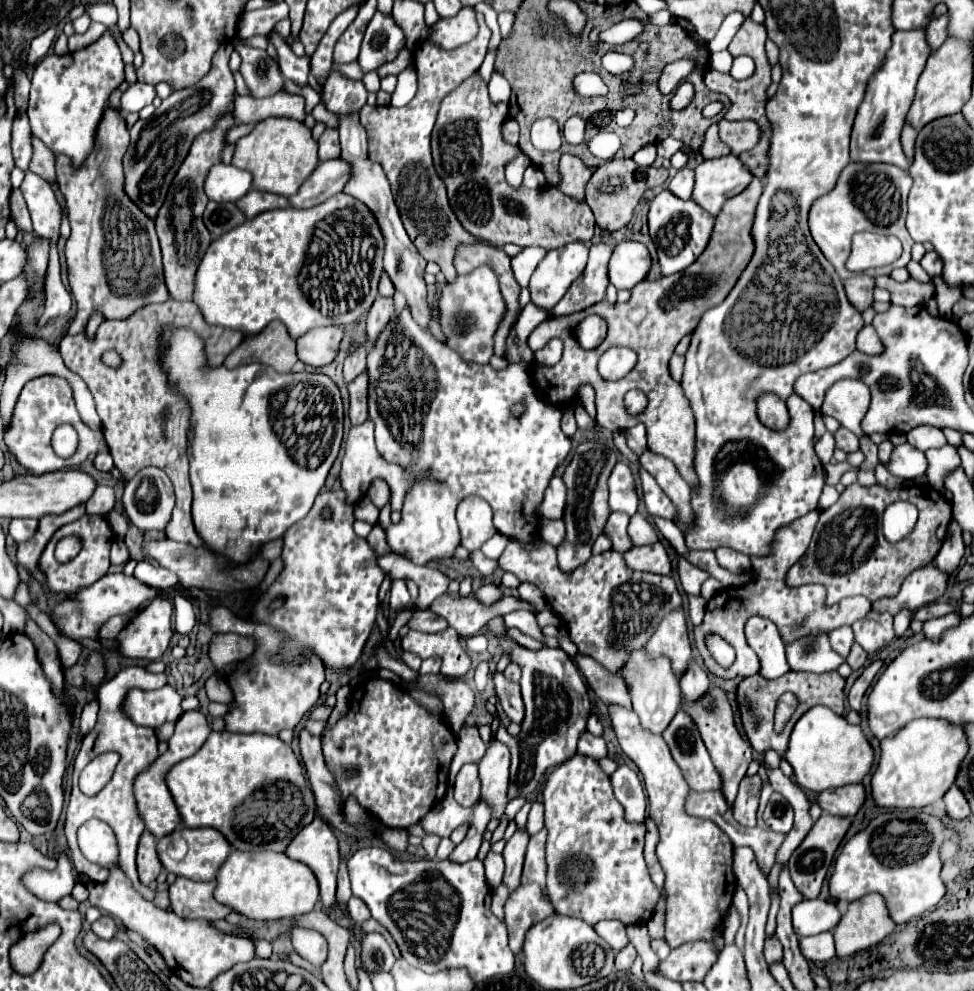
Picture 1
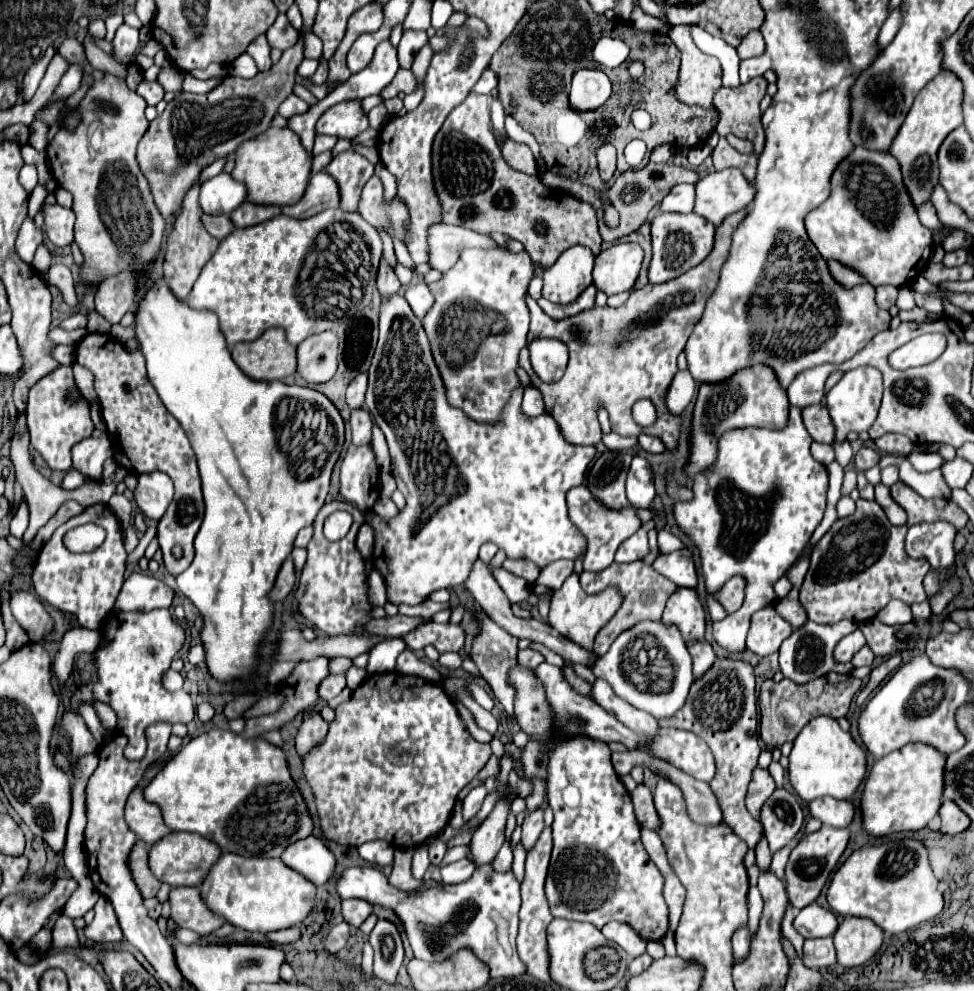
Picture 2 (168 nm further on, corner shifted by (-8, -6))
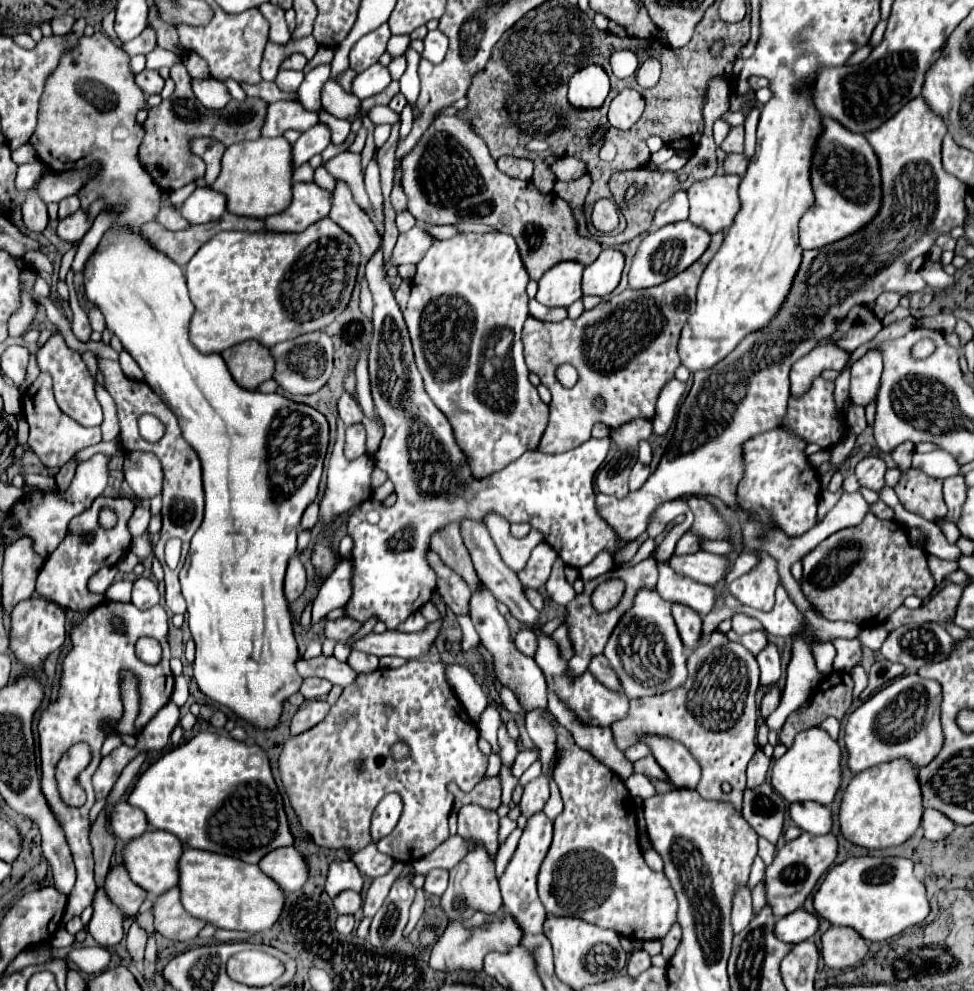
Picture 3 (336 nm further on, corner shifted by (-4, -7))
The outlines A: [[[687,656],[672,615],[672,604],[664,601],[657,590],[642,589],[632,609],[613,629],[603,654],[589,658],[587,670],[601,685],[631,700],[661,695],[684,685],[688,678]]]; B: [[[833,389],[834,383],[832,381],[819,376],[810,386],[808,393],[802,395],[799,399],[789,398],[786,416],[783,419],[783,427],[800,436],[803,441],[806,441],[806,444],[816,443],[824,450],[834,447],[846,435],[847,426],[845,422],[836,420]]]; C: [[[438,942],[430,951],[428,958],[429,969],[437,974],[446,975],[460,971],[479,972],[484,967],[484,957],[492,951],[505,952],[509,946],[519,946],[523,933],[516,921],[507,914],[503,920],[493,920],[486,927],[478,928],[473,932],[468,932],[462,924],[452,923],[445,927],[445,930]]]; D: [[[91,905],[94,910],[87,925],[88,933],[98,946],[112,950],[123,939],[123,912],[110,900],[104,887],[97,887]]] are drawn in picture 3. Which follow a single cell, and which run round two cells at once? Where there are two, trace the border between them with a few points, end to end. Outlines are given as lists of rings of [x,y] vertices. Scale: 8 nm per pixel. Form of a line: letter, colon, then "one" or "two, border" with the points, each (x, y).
A: two, border (603, 653), (608, 666), (616, 677), (619, 690)
B: one
C: one
D: one

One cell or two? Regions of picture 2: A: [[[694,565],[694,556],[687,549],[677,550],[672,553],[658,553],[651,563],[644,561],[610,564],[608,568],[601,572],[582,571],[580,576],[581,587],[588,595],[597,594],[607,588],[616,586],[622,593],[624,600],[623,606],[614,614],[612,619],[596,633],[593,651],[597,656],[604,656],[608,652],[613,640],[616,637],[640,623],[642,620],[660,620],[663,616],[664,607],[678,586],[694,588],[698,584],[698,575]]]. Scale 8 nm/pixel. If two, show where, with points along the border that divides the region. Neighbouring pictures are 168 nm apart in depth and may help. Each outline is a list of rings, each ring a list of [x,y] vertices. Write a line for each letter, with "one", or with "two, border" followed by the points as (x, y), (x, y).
A: two, border (652, 562), (651, 565), (661, 574), (665, 575), (676, 587)

